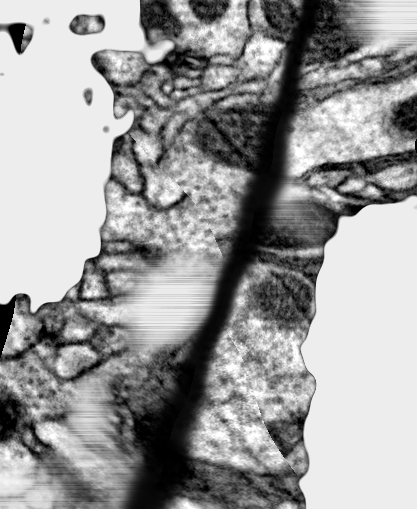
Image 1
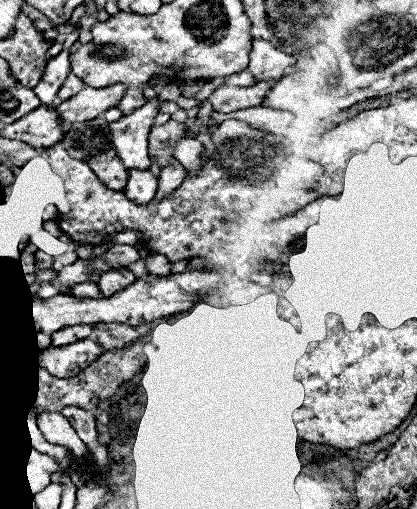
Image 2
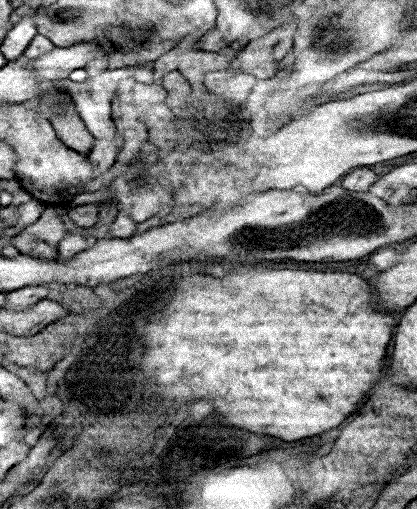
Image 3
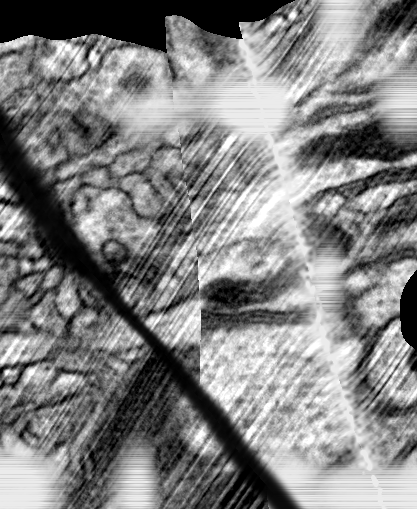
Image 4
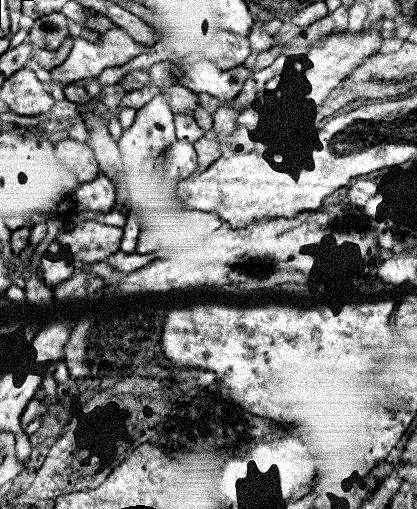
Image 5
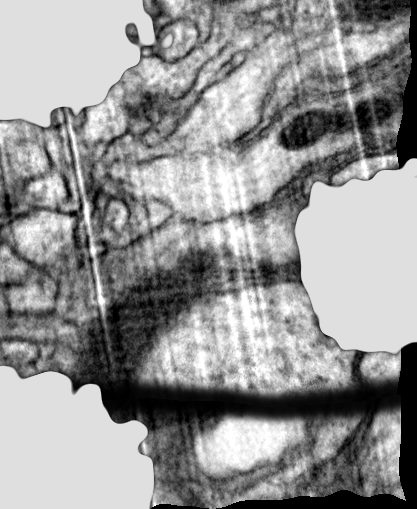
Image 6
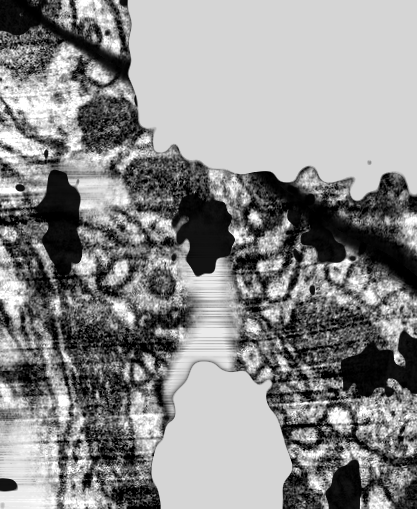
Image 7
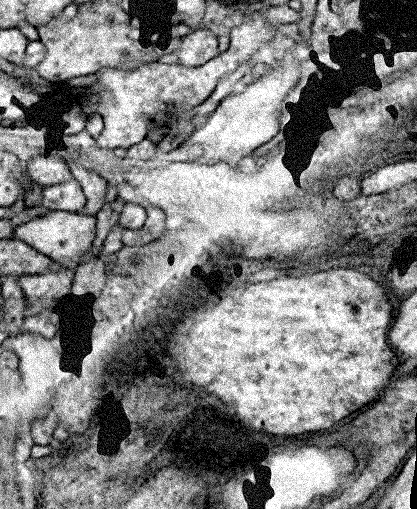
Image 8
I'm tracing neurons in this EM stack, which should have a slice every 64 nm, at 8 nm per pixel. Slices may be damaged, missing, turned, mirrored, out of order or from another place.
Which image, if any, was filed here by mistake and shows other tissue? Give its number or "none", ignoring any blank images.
7

